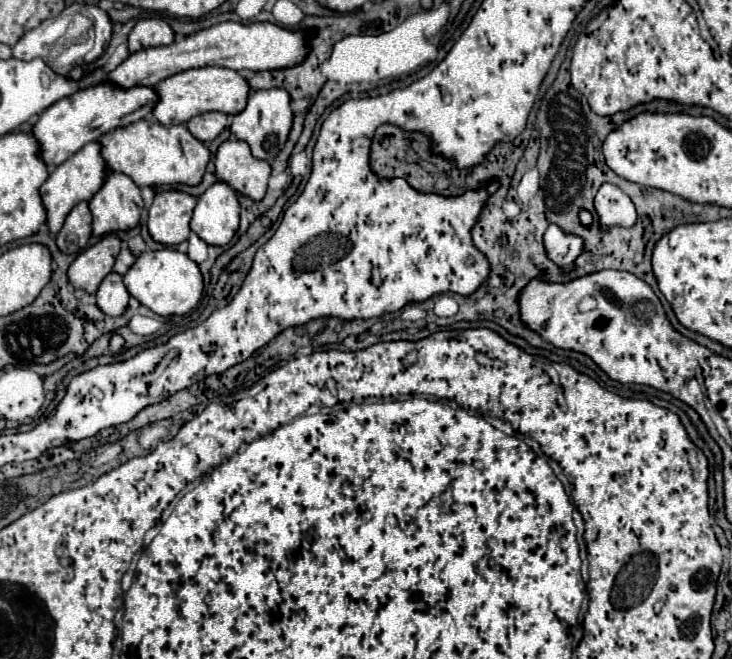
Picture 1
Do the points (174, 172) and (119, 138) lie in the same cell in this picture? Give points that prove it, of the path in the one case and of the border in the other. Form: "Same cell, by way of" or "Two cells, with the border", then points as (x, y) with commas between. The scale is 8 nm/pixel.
Same cell, by way of (154, 162)

